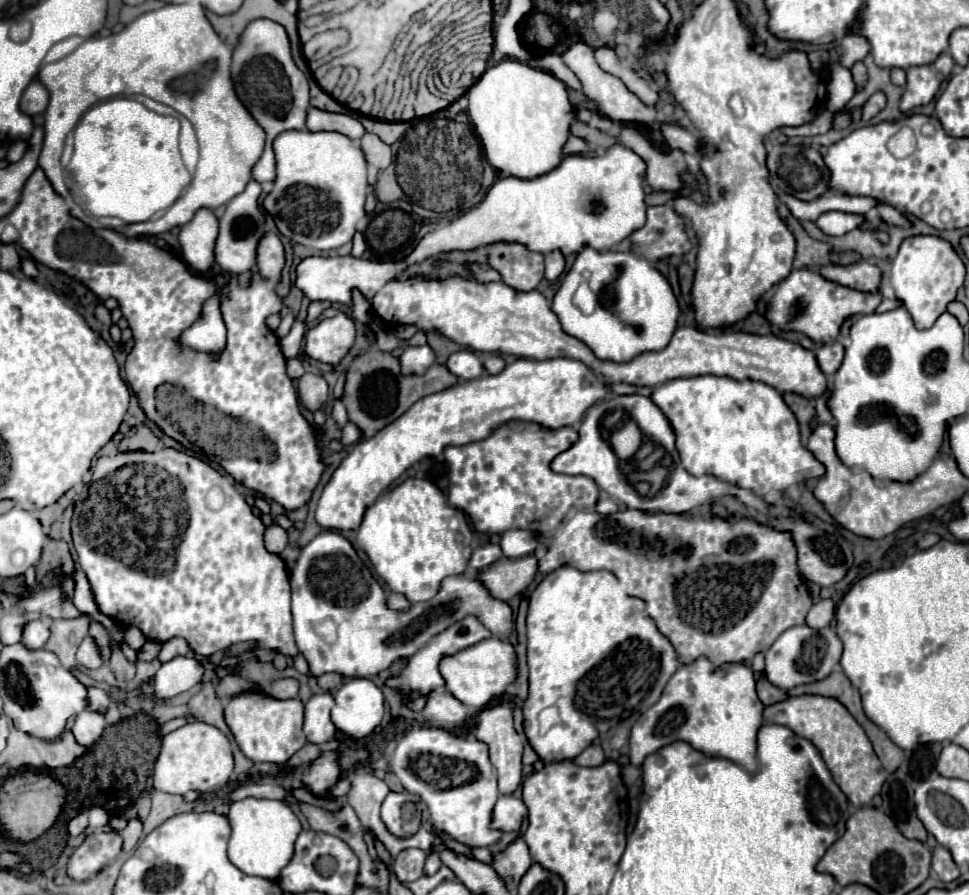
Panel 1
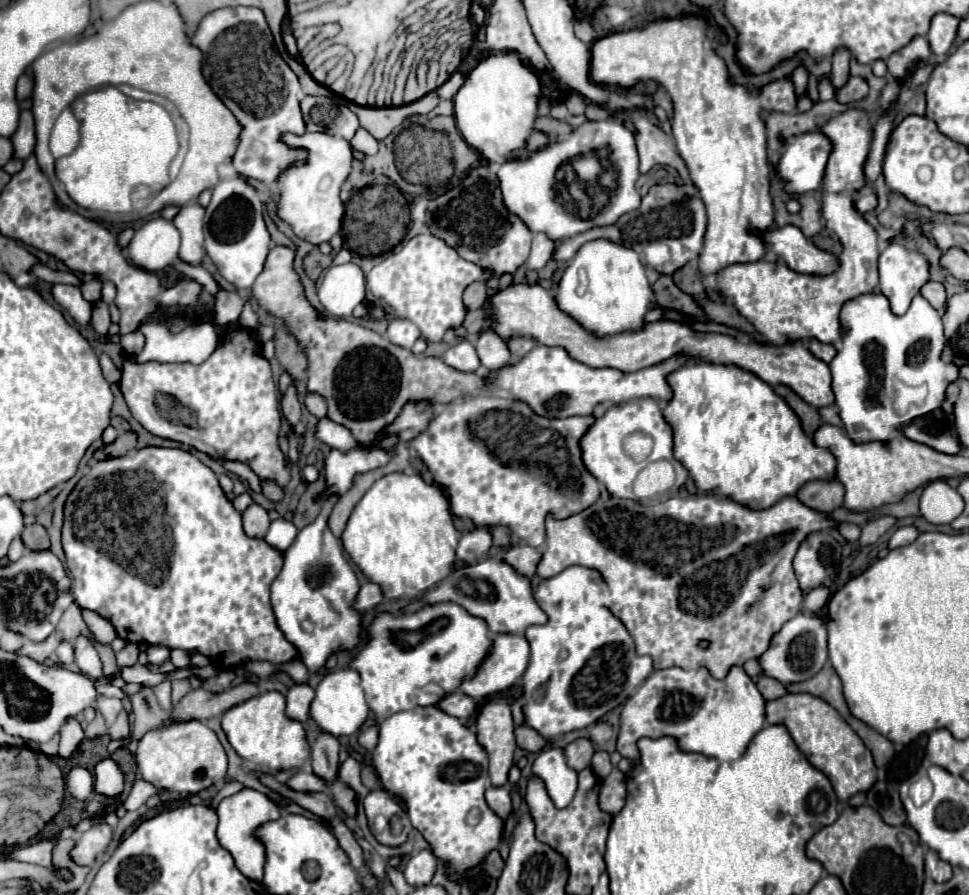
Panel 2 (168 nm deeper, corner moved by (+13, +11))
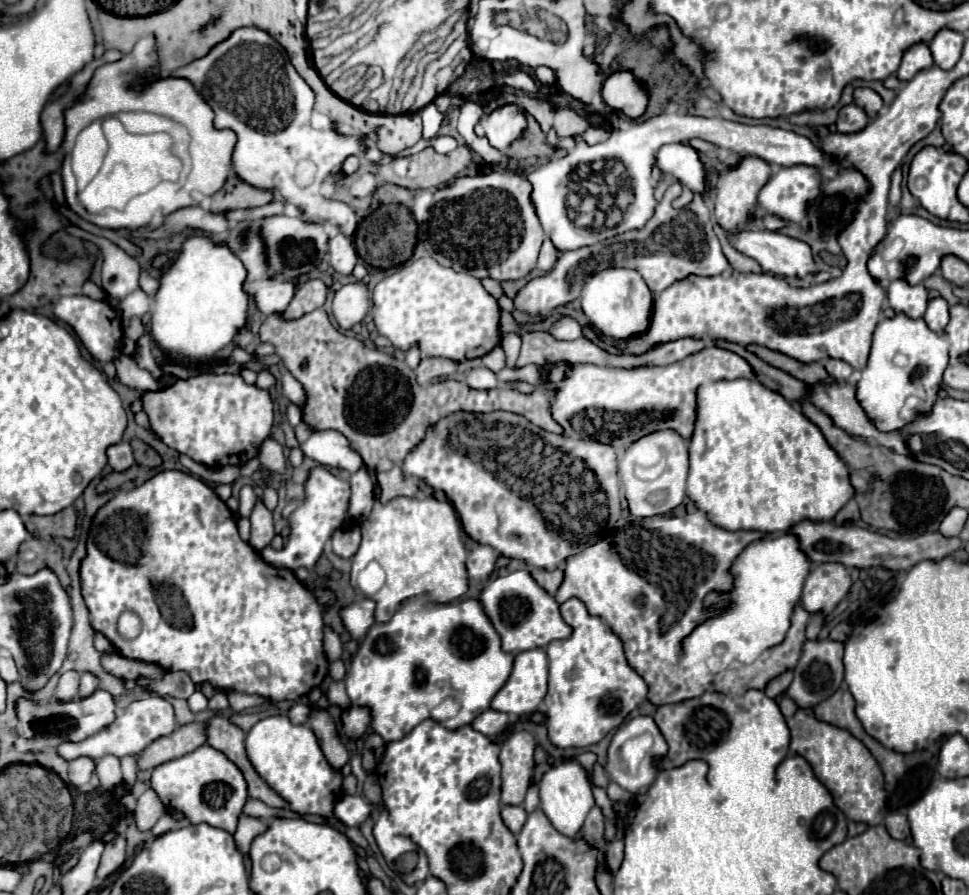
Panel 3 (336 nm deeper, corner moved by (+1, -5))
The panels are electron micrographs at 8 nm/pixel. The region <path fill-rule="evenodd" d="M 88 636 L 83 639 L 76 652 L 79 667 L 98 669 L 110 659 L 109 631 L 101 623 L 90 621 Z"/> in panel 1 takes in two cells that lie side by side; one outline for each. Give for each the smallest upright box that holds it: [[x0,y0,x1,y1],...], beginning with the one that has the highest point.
[[88,621,110,662],[76,636,106,670]]

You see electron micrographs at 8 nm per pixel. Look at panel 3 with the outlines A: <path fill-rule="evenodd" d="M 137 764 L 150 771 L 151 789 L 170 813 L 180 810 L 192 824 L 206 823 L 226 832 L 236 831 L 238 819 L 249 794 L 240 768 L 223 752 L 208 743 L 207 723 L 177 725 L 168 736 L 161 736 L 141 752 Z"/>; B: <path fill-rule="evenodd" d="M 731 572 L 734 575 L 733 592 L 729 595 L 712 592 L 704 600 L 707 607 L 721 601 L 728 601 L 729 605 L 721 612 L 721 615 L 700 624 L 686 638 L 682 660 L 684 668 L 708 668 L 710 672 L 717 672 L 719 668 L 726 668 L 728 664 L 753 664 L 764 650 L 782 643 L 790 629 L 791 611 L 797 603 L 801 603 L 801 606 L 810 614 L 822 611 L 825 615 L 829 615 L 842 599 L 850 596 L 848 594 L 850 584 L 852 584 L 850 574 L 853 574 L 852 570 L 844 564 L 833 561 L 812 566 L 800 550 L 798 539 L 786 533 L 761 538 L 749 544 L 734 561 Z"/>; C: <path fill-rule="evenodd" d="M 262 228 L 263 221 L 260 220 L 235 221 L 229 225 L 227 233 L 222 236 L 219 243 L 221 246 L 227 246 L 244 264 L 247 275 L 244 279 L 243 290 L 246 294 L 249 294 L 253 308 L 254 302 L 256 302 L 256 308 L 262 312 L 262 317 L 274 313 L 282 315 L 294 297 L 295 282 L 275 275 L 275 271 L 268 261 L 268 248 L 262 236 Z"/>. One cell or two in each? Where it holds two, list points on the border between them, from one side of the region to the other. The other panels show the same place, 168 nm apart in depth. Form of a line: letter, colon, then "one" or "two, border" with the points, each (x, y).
A: two, border (207, 743), (202, 743), (191, 751), (168, 759), (149, 770)
B: two, border (812, 566), (803, 579), (799, 602)
C: one

